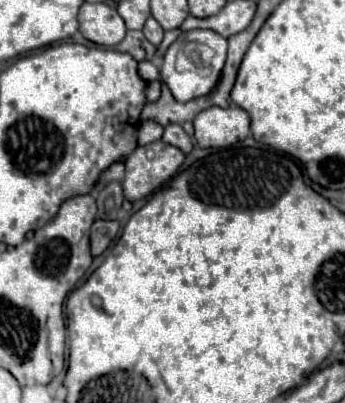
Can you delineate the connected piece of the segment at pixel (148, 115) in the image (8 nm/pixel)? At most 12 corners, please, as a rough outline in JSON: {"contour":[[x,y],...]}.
{"contour":[[163,85],[155,103],[147,103],[141,119],[163,127],[193,121],[197,99],[179,103]]}

